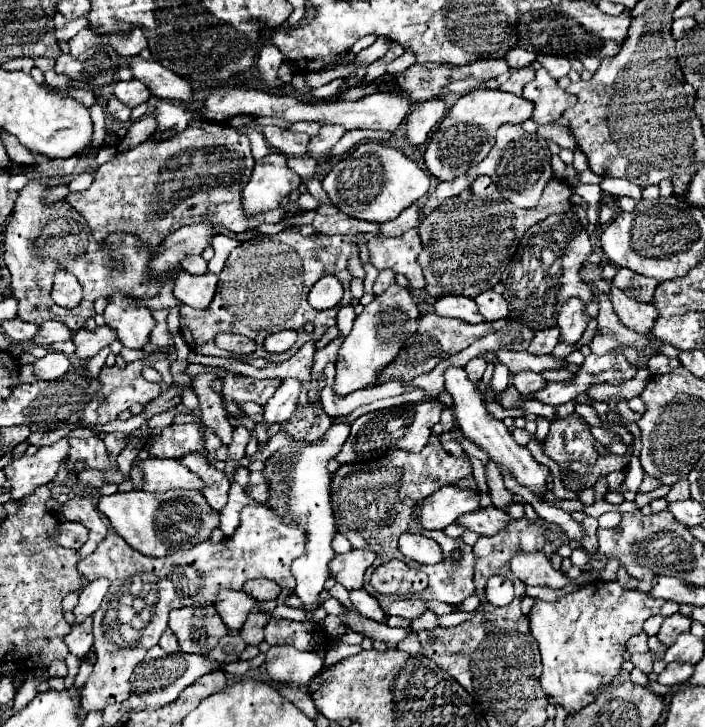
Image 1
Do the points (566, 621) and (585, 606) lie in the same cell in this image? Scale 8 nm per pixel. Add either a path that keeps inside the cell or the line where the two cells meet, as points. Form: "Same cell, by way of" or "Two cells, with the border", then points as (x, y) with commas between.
Same cell, by way of (573, 608)

